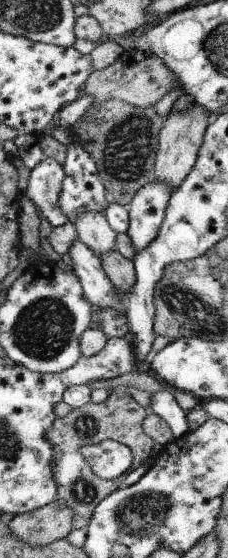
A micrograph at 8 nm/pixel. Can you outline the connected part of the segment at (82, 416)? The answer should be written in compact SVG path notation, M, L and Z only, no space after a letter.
M122 385L109 391L106 400L101 403L88 403L80 408L71 409L64 417L55 417L52 426L46 433L46 439L54 447L52 476L56 485L55 498L62 500L72 511L72 528L85 528L90 520L92 510L96 504L106 498L110 492L121 487L123 477L114 480L100 480L92 474L88 463L83 459L84 446L98 444L102 440L116 440L128 446L132 454L131 469L142 464L144 460L152 458L154 441L146 436L141 424L147 410L136 403Z

